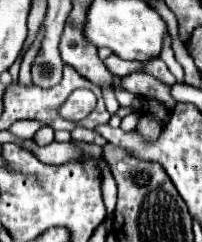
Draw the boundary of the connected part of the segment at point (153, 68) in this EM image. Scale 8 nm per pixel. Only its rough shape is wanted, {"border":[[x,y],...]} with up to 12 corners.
{"border":[[160,58],[144,68],[164,84],[174,84],[176,78]]}

